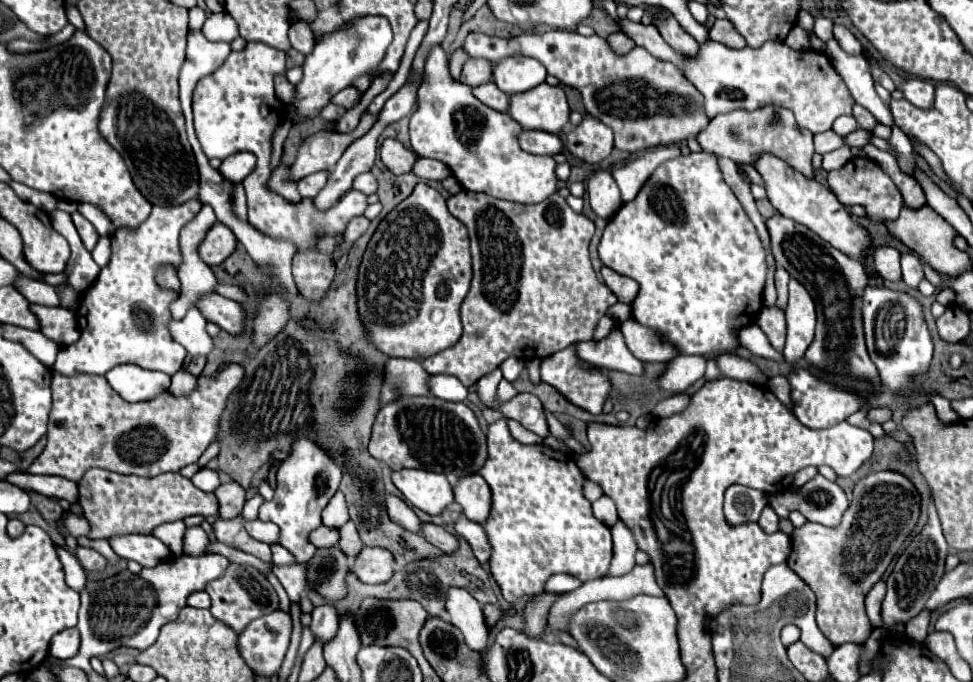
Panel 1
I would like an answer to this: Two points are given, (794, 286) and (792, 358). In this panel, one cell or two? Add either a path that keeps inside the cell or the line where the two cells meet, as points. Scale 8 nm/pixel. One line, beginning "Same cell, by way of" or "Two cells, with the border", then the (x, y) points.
Same cell, by way of (793, 339)

